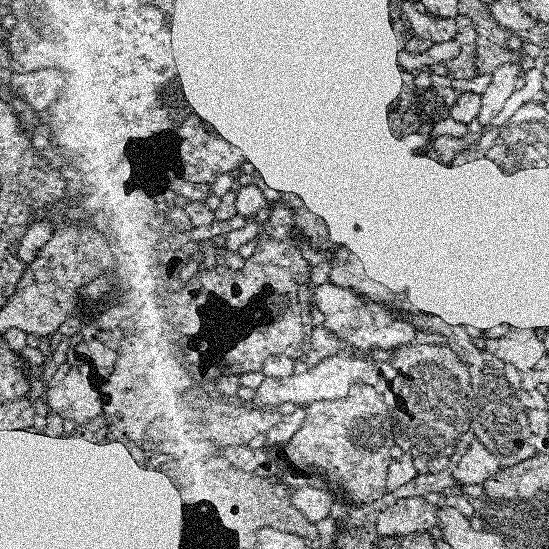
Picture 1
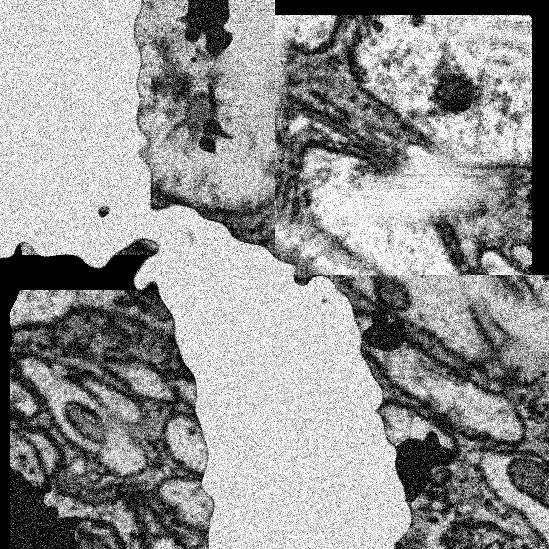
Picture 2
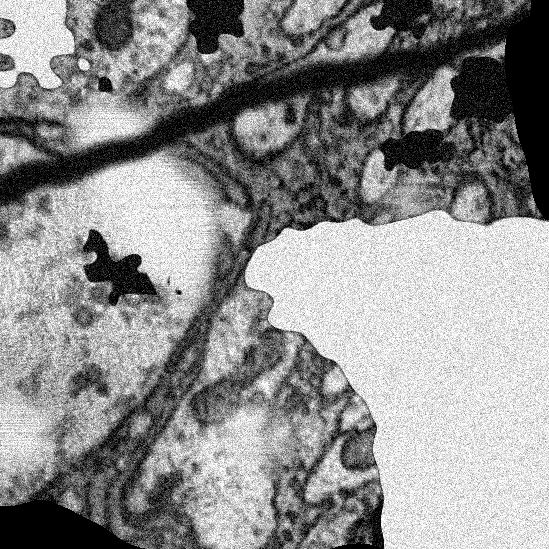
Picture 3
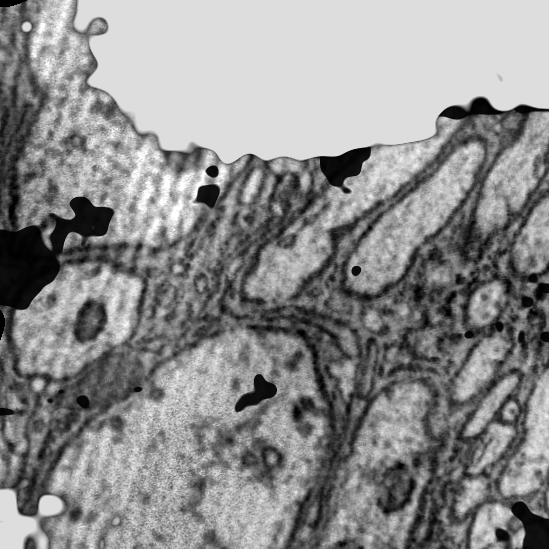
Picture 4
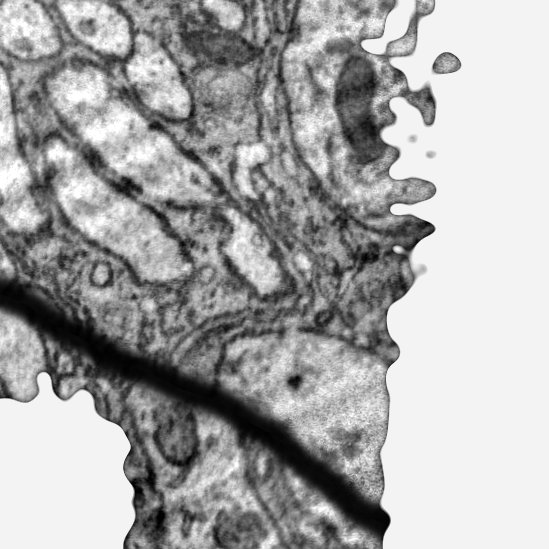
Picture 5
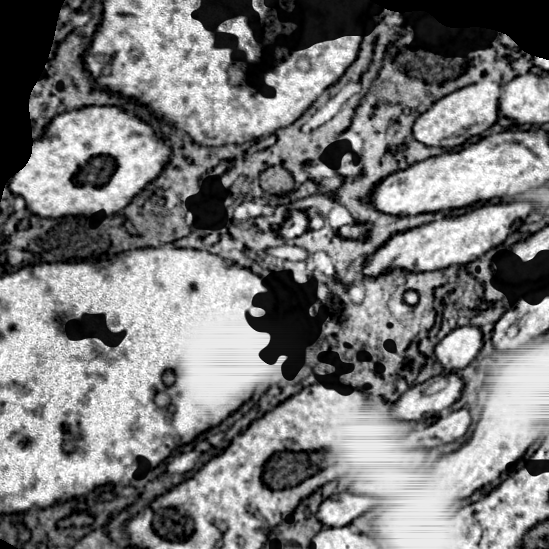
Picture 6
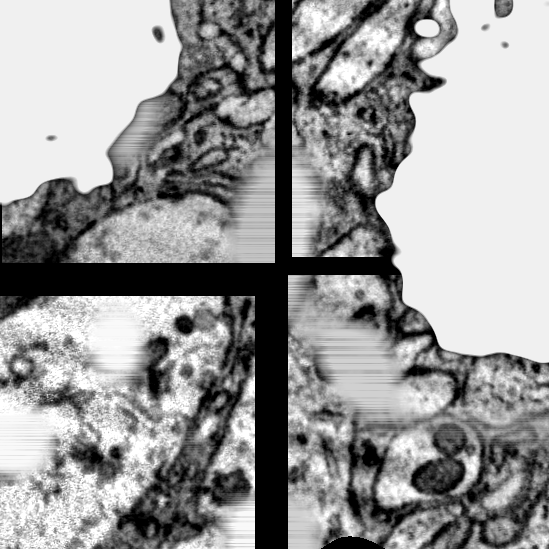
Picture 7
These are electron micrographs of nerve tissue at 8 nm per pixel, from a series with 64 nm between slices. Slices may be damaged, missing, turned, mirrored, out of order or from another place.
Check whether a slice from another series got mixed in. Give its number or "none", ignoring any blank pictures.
1

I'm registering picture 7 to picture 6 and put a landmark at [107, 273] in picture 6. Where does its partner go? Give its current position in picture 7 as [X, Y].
[40, 306]

